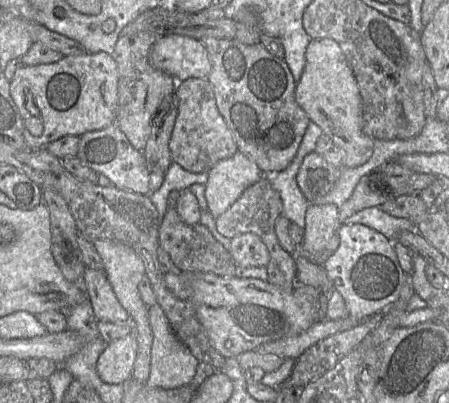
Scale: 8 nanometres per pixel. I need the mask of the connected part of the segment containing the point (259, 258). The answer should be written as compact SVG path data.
M243 233L231 239L229 251L236 268L267 267L270 256L262 239L254 233Z

